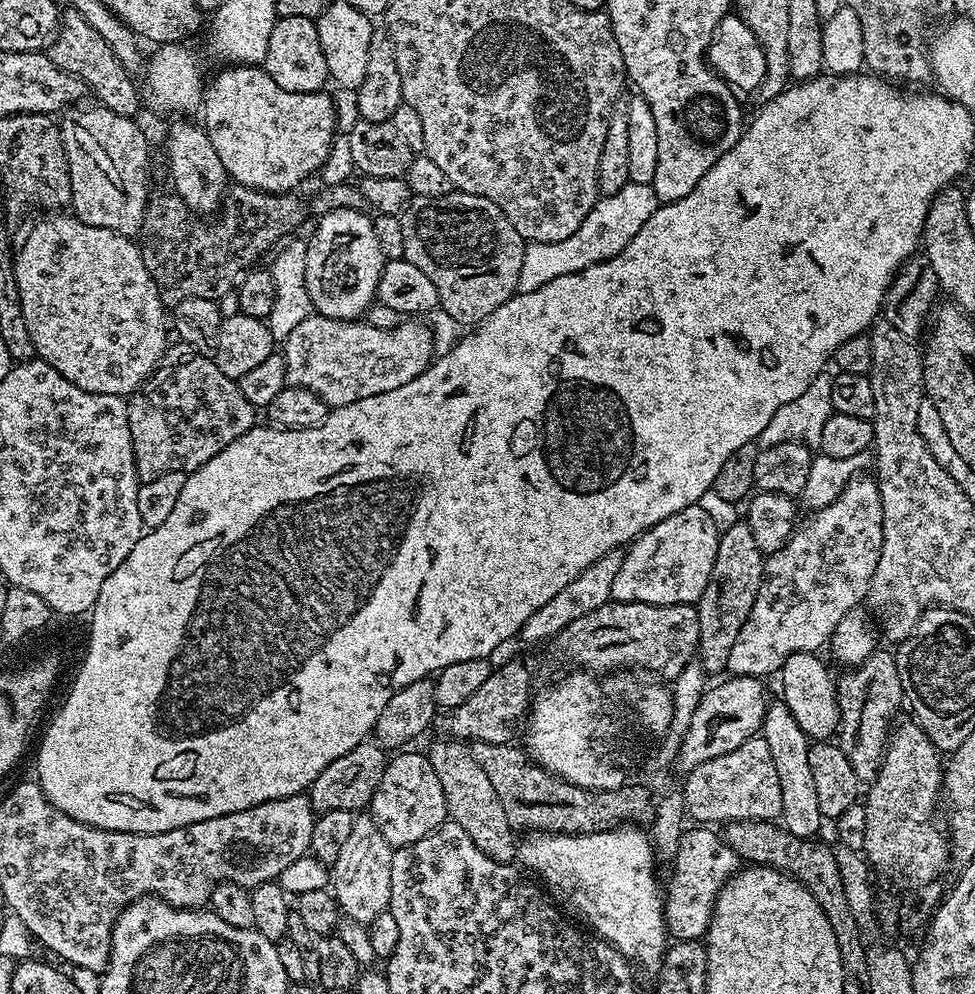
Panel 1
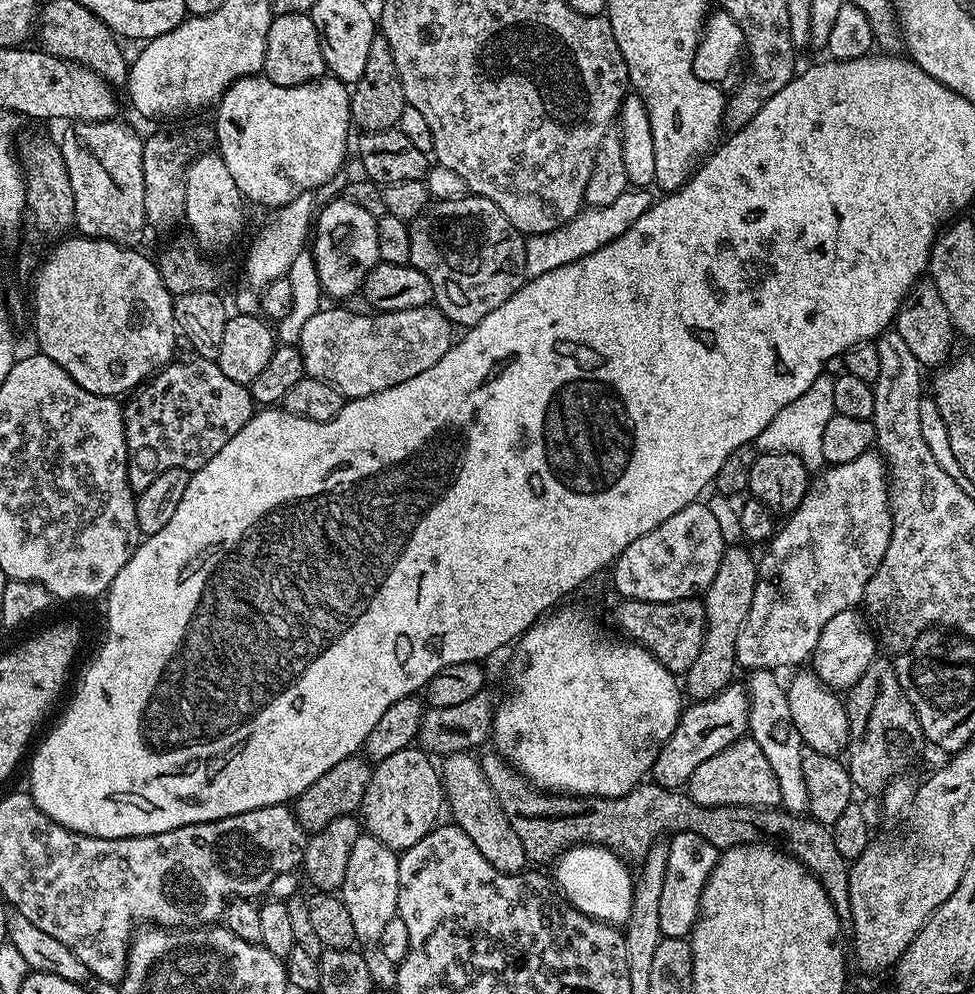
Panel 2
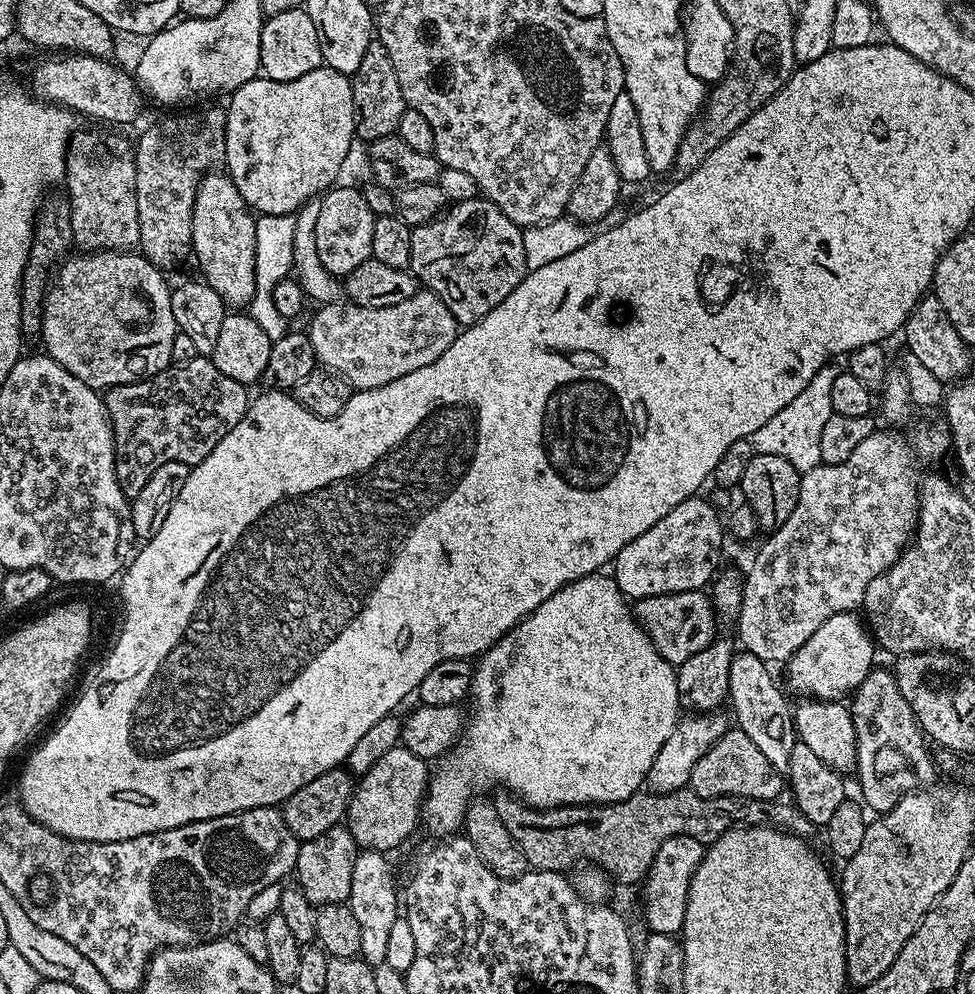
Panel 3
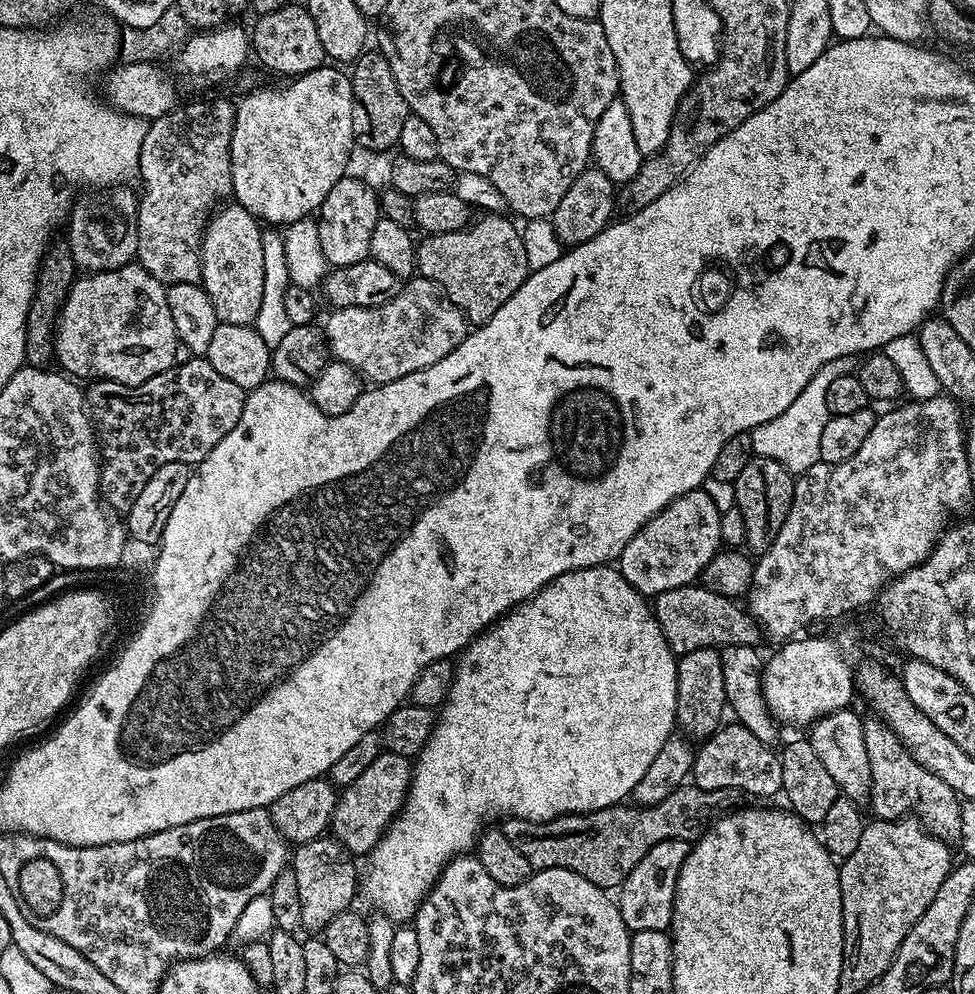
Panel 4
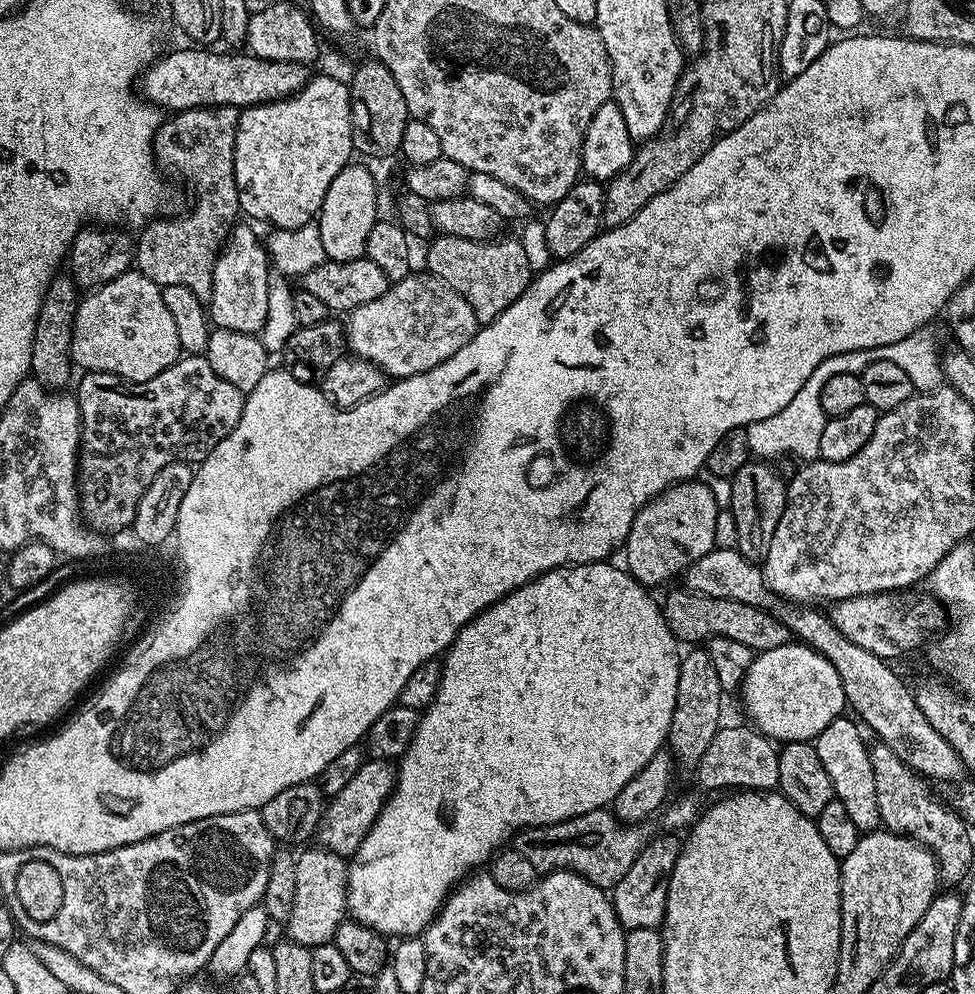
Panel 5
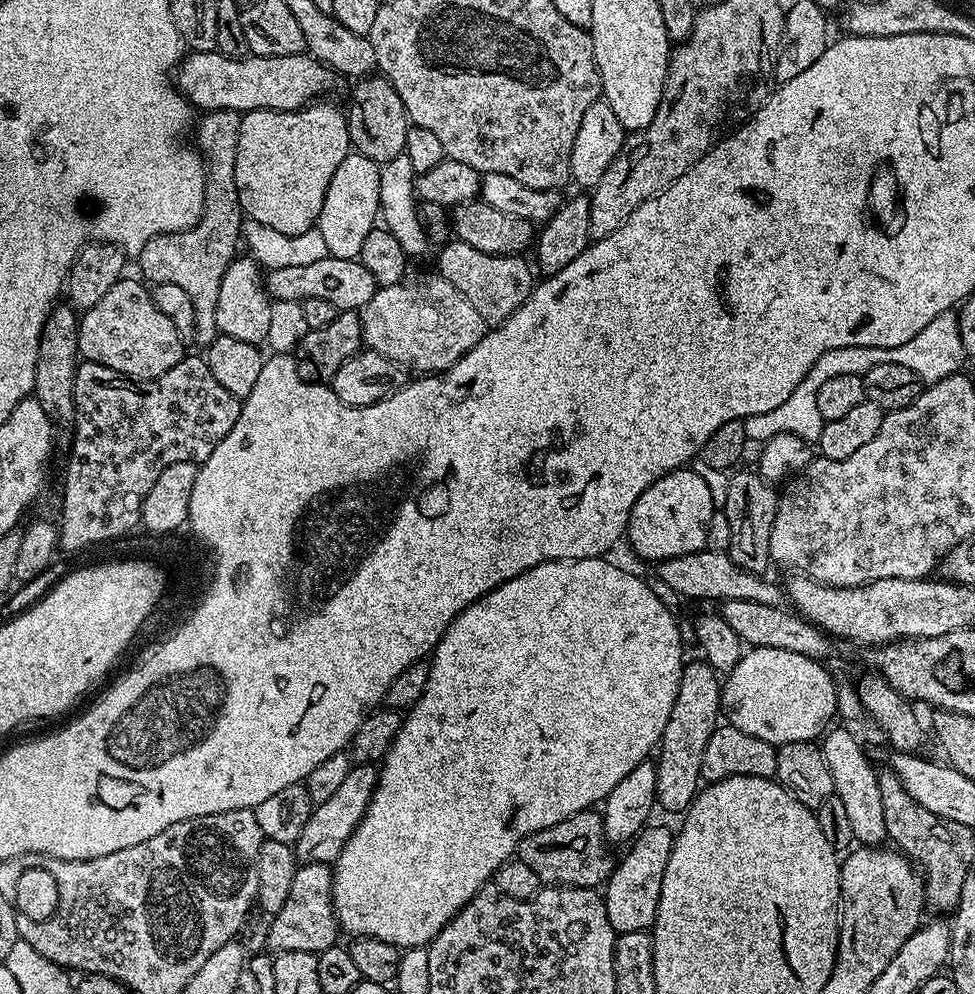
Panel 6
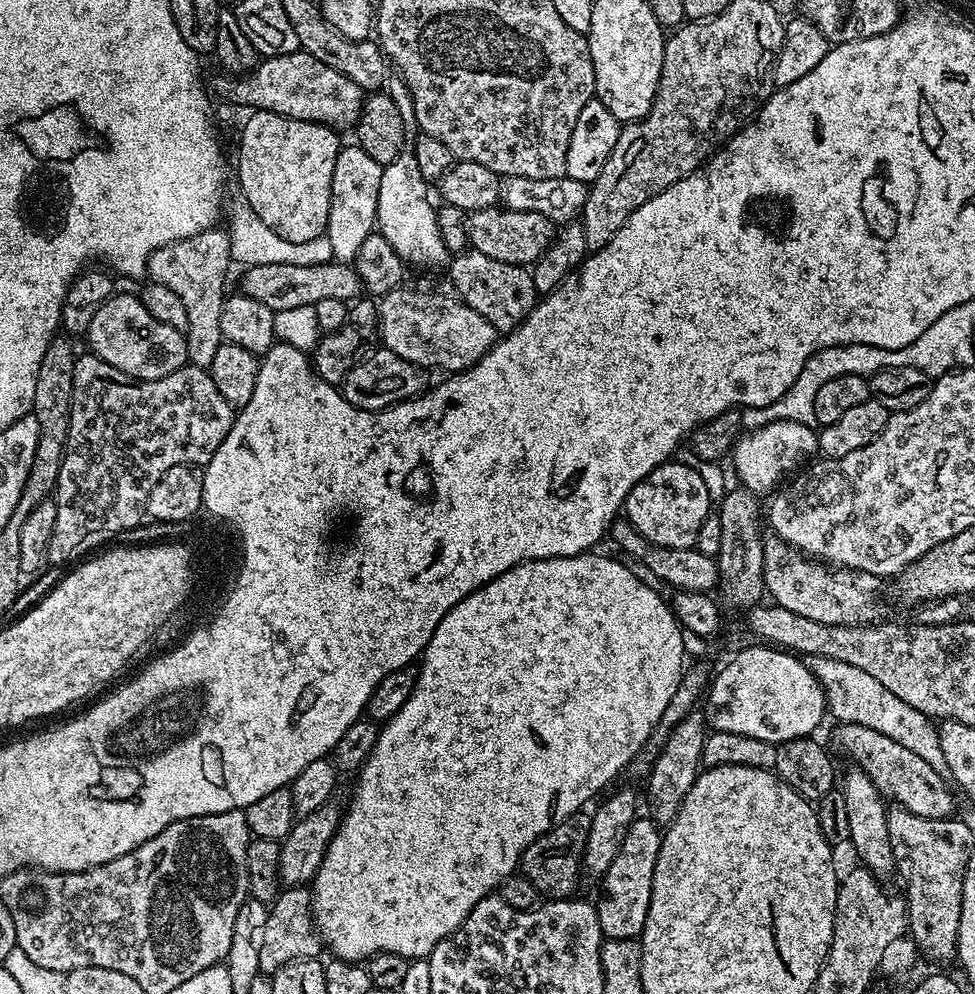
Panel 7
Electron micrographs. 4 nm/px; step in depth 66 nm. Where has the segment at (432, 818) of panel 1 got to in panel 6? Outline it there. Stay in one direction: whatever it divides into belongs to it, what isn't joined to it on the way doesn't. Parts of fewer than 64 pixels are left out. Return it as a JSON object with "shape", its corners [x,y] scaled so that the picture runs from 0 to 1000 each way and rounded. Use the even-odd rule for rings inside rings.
{"shape":[[[366,769],[355,779],[351,791],[334,807],[321,812],[318,823],[314,823],[314,831],[310,831],[310,839],[306,839],[302,850],[302,858],[308,869],[339,870],[355,851],[359,839],[371,827],[377,814],[377,808],[386,794],[387,774],[379,769]]]}

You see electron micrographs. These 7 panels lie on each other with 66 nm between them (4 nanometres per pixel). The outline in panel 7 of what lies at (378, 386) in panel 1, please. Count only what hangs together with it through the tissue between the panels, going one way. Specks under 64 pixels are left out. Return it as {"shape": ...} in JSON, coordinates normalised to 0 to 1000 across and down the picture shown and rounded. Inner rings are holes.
{"shape":[[[431,276],[428,282],[423,280],[415,281],[414,285],[408,287],[404,292],[393,295],[389,299],[388,309],[386,312],[386,325],[388,327],[388,342],[393,349],[401,352],[408,360],[412,360],[416,364],[427,367],[432,372],[440,372],[439,370],[452,370],[455,376],[463,376],[465,374],[472,374],[476,370],[481,370],[483,366],[489,366],[493,360],[502,352],[509,347],[511,341],[511,335],[509,330],[503,324],[498,324],[498,320],[494,320],[494,316],[490,316],[490,312],[486,312],[475,302],[470,295],[468,295],[468,289],[463,286],[458,281],[452,280],[452,282],[446,282],[443,276]]]}

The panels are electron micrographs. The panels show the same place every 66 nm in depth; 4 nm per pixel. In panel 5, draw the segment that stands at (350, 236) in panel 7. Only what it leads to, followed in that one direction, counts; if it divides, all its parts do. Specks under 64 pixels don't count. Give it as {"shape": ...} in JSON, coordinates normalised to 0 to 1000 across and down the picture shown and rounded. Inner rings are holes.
{"shape":[[[358,163],[347,175],[347,179],[338,183],[338,191],[334,191],[334,199],[328,208],[326,224],[330,235],[330,252],[336,262],[359,264],[370,261],[375,252],[375,241],[379,239],[379,231],[388,220],[386,214],[388,185],[372,164],[365,164]]]}

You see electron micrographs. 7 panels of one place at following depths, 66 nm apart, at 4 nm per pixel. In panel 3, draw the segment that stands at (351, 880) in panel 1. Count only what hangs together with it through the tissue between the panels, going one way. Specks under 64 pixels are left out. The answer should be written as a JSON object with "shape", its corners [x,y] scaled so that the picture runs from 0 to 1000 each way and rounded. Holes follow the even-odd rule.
{"shape":[[[372,854],[366,858],[362,874],[362,886],[359,887],[359,899],[355,906],[363,924],[367,927],[368,940],[371,943],[369,949],[370,965],[376,967],[383,974],[394,969],[397,949],[400,948],[401,933],[410,924],[410,903],[408,893],[404,891],[404,883],[397,860],[386,856]]]}

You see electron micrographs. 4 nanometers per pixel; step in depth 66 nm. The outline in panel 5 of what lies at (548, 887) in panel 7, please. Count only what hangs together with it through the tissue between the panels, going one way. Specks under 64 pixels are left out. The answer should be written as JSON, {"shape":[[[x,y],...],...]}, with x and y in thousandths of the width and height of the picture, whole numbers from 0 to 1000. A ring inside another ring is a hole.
{"shape":[[[614,813],[571,829],[537,833],[527,842],[527,854],[550,873],[551,878],[588,877],[609,891],[627,895],[642,883],[642,875],[650,871],[661,853],[663,840],[659,835],[655,829],[643,830],[636,826],[631,816]]]}

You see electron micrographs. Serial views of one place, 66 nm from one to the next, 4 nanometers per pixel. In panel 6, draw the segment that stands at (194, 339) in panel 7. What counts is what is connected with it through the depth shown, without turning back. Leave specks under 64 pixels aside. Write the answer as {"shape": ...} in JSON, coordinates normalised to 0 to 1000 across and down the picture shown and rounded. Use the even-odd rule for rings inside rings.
{"shape":[[[229,109],[223,113],[209,113],[206,118],[199,129],[199,145],[213,166],[209,183],[209,213],[205,217],[205,223],[186,233],[156,237],[154,243],[146,247],[142,265],[145,274],[143,277],[149,283],[156,286],[175,284],[195,296],[201,325],[200,345],[212,348],[219,345],[224,337],[222,313],[228,280],[234,267],[243,261],[242,248],[247,248],[248,245],[248,210],[240,179],[247,114]]]}

